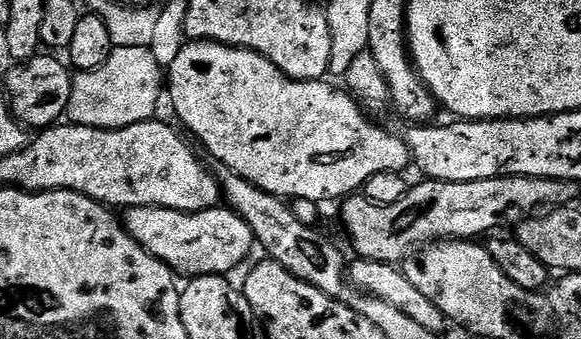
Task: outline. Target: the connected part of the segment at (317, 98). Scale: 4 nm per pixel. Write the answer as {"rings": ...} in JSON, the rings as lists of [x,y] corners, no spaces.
{"rings":[[[189,41],[183,45],[175,61],[167,68],[167,97],[173,100],[173,109],[177,112],[178,119],[205,144],[205,149],[214,157],[214,162],[226,165],[232,173],[237,173],[243,179],[247,179],[255,187],[282,199],[292,199],[293,201],[311,199],[318,203],[333,200],[336,202],[338,199],[356,194],[365,186],[367,179],[371,179],[371,175],[383,171],[404,174],[405,168],[410,168],[411,158],[409,149],[398,134],[396,137],[395,134],[380,129],[375,122],[368,121],[364,111],[361,110],[364,108],[344,88],[341,88],[342,90],[336,89],[335,86],[328,85],[327,82],[328,80],[325,79],[296,81],[283,71],[279,71],[279,67],[275,67],[268,59],[260,57],[258,53],[252,53],[249,49],[237,49],[234,45],[220,45],[214,41]]]}

